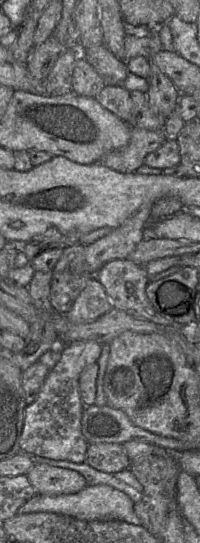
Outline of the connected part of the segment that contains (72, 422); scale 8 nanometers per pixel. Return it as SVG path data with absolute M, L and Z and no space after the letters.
M95 340L74 342L59 349L60 358L49 370L36 399L25 408L20 438L21 451L30 456L74 463L85 461L88 442L81 432L81 418L86 407L81 400L79 378L83 370L97 362L103 345Z

